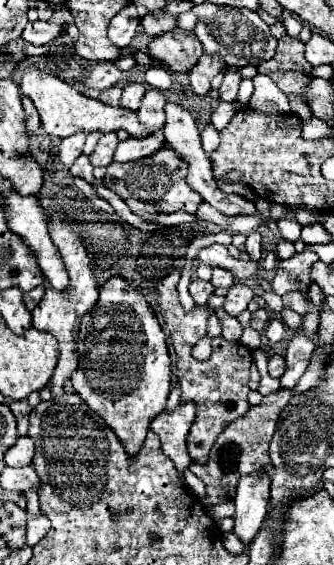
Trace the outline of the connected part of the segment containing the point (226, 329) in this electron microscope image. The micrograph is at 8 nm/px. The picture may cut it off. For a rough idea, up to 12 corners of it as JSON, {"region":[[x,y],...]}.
{"region":[[223,308],[217,310],[225,340],[241,338],[239,320],[229,316]]}

